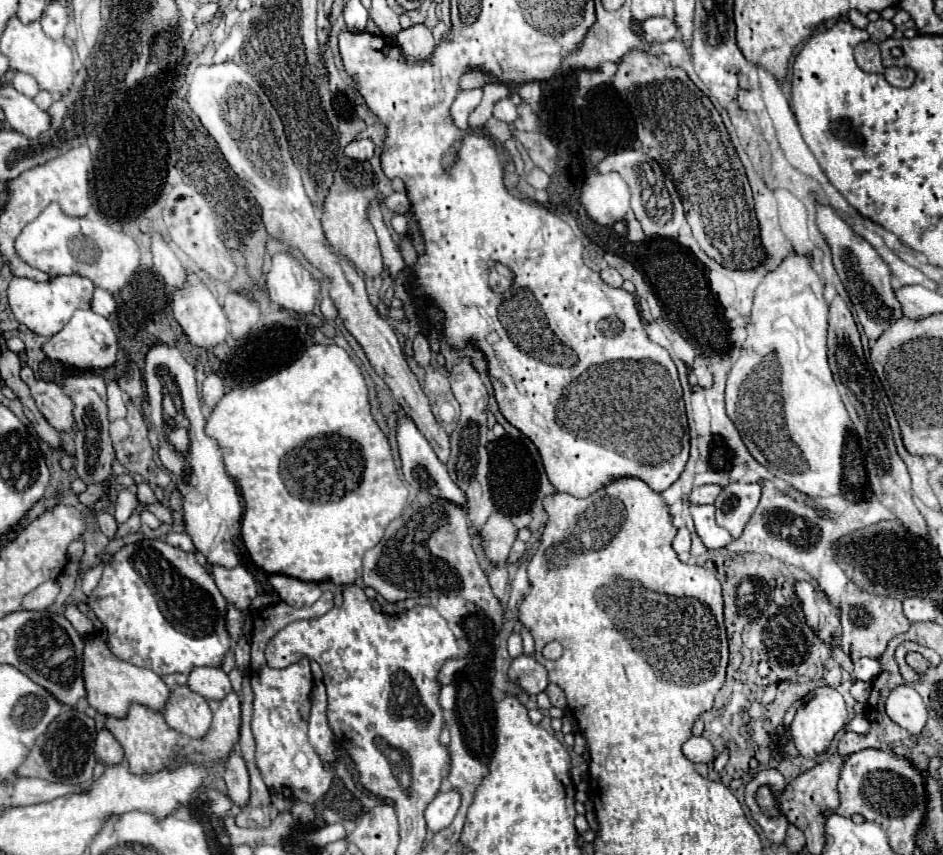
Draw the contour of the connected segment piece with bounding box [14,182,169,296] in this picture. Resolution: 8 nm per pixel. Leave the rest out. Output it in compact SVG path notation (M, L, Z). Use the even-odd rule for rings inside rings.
M165 182L159 198L147 208L146 219L144 214L134 219L125 218L121 222L122 230L115 228L115 220L103 216L96 206L92 206L85 218L71 218L65 216L57 204L49 204L37 220L23 228L15 240L15 250L23 262L47 272L49 276L79 274L91 278L95 286L117 296L123 286L133 280L137 270L152 268L152 231L155 229L169 236L167 229L160 229L164 226L161 204L165 202L167 191Z

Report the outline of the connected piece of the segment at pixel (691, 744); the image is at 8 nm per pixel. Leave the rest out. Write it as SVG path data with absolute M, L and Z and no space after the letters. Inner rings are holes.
M691 736L685 744L683 744L683 754L691 760L691 762L711 762L713 756L713 744L703 738L703 736Z

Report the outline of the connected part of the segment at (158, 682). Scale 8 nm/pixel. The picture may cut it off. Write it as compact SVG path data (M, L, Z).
M91 638L85 644L83 680L87 688L89 706L95 708L99 714L113 716L113 718L125 718L131 704L143 704L155 712L163 712L167 698L171 696L171 690L167 688L161 676L157 676L149 668L137 668L129 662L121 662L111 654L109 646L99 638Z

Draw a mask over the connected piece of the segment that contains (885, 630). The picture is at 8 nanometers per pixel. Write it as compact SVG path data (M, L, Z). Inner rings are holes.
M849 584L843 598L841 598L841 638L843 638L843 652L849 654L853 662L859 658L879 658L887 646L887 642L905 632L909 628L909 620L901 610L901 600L889 596L877 596L859 590L855 584Z

